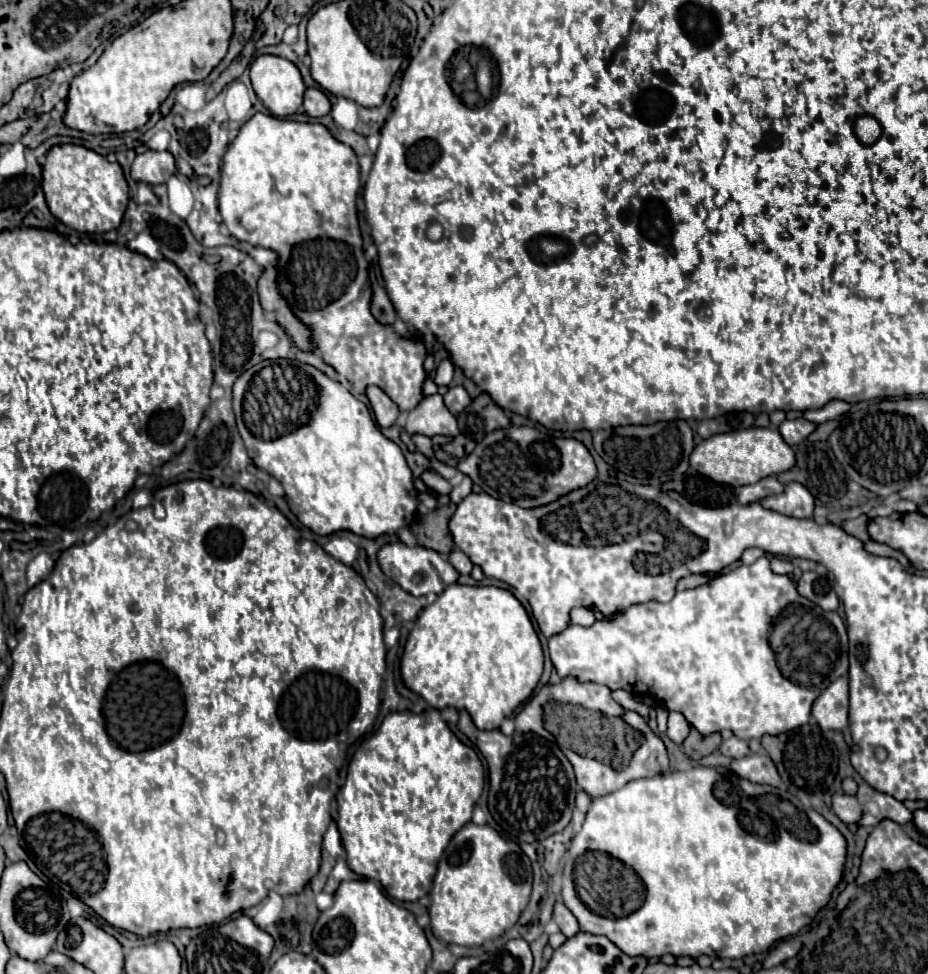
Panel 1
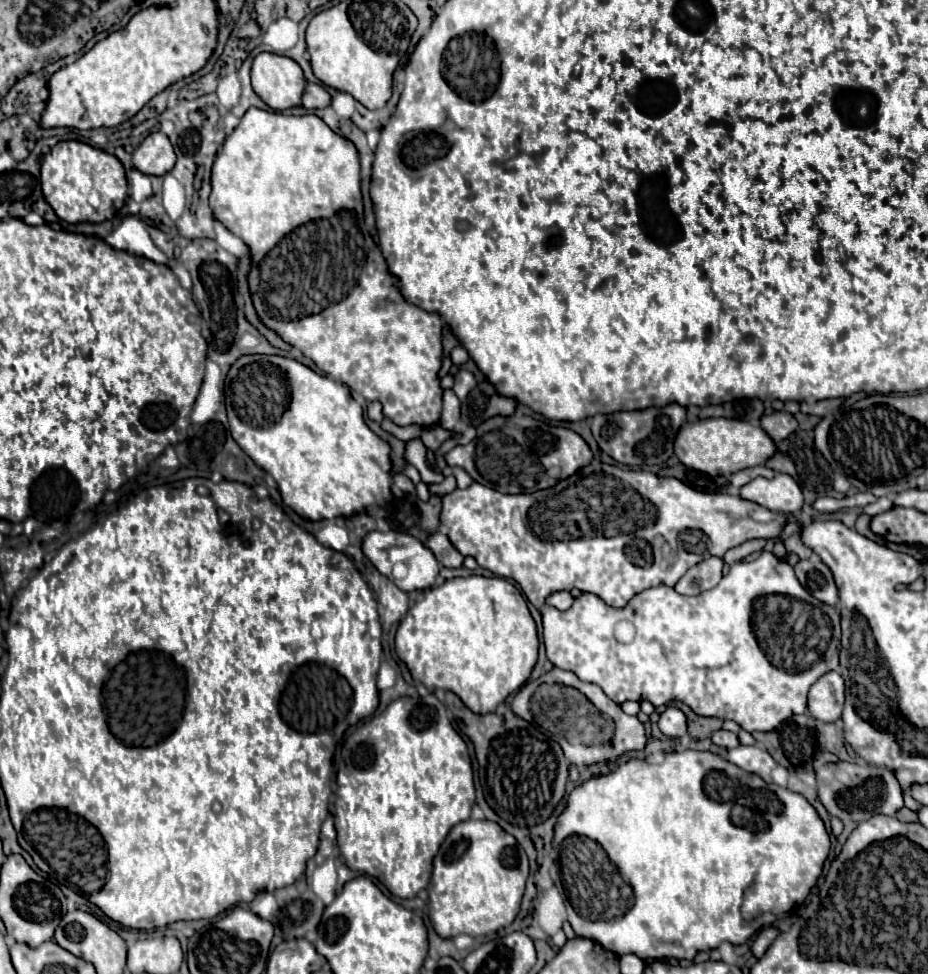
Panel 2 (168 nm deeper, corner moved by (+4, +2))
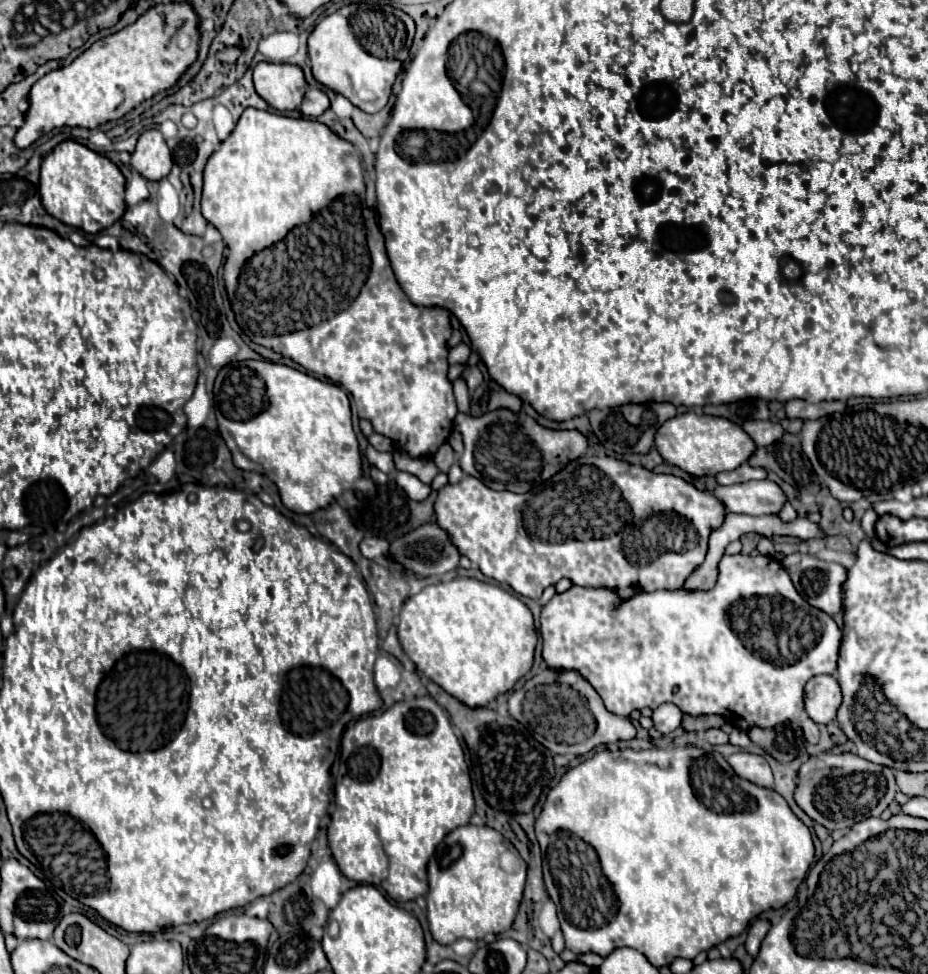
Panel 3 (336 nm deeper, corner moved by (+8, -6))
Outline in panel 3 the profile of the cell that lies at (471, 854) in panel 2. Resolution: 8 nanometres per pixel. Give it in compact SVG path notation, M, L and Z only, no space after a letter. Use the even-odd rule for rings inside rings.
M477 825L453 829L427 865L427 921L433 939L451 945L461 937L477 941L479 931L481 935L507 931L523 897L525 873L527 863L499 831Z

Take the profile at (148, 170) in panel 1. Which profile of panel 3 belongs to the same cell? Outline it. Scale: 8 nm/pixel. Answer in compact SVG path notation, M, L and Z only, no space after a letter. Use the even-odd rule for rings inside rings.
M149 129L139 137L137 149L131 155L131 165L149 181L159 181L169 175L173 165L171 151L157 129Z

